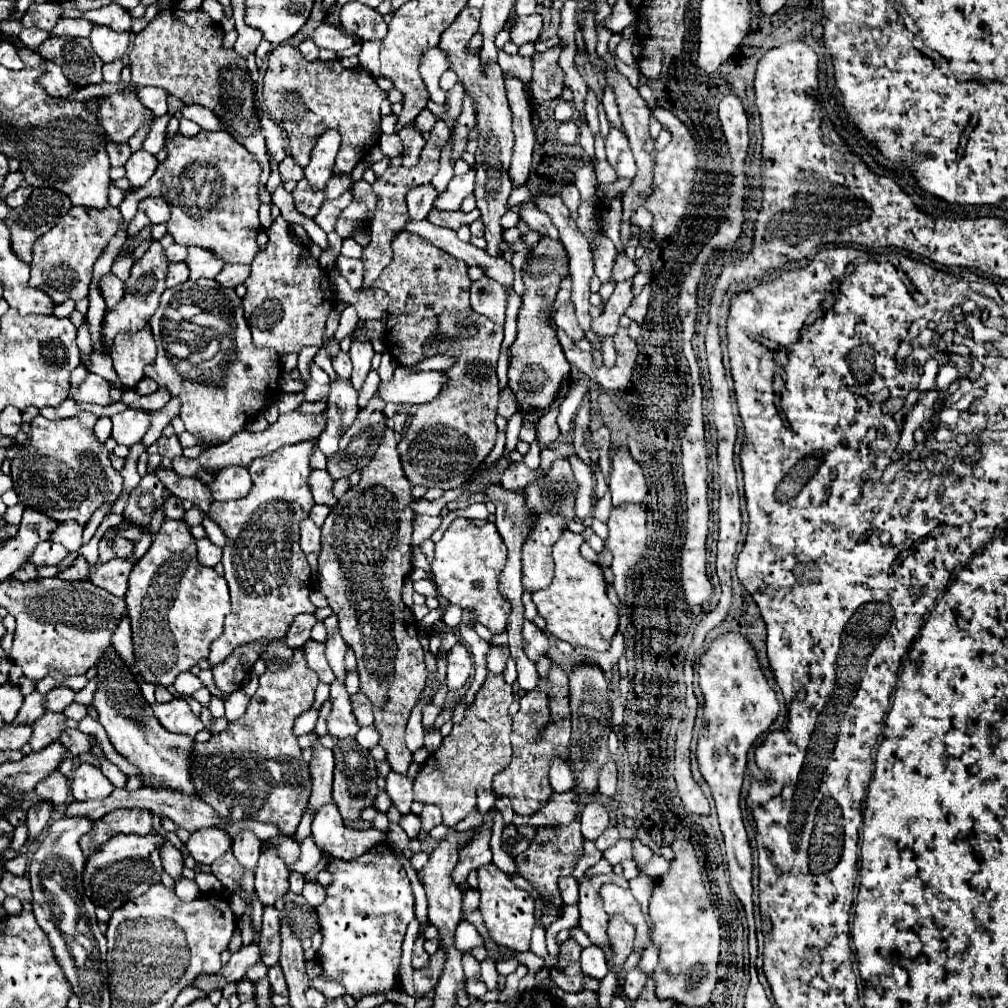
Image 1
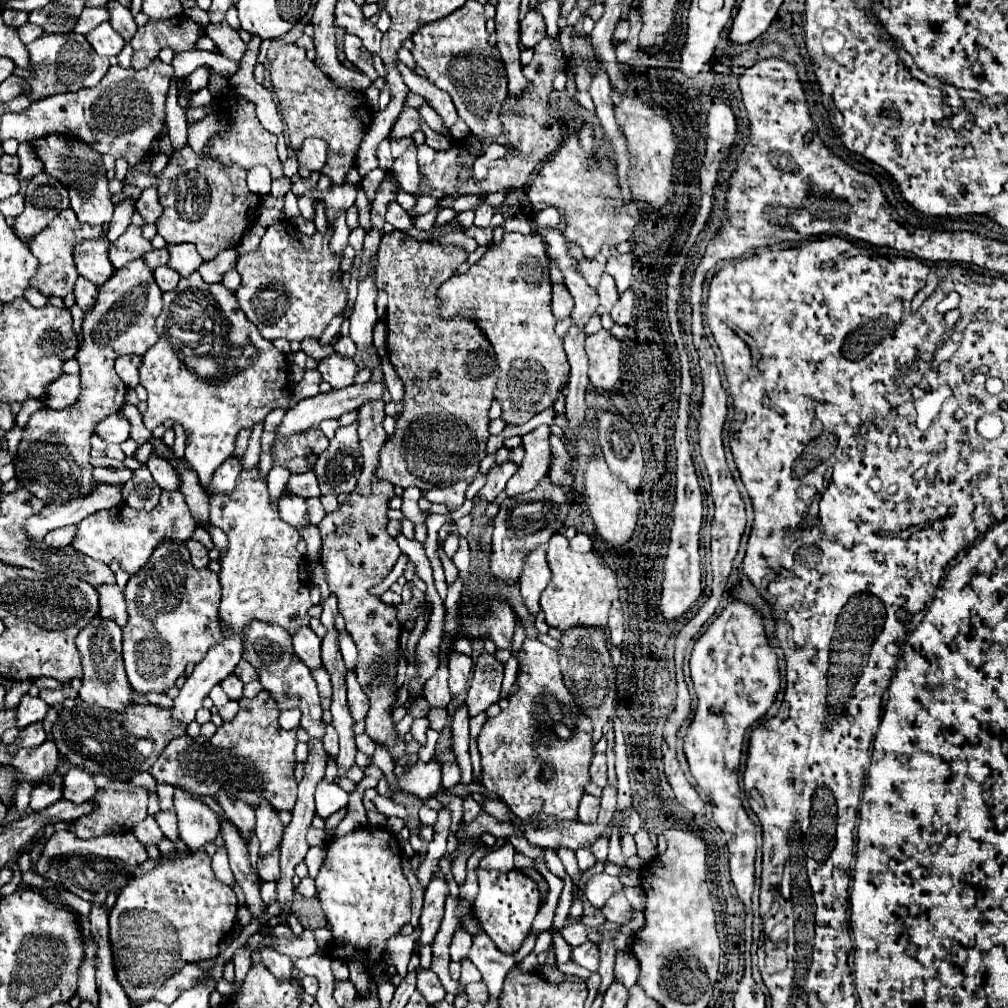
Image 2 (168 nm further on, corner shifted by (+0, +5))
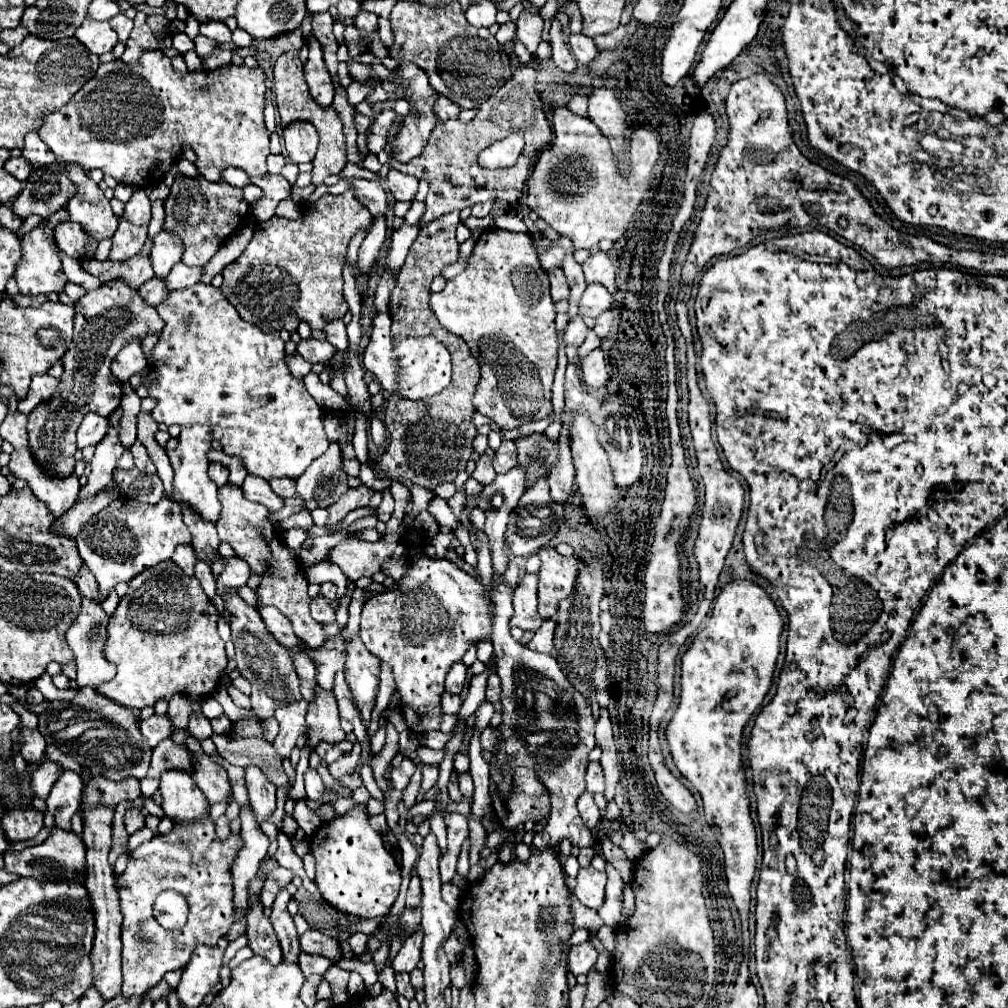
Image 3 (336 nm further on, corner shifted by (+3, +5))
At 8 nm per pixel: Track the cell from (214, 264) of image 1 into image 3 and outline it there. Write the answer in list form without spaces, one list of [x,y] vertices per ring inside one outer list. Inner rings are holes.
[[[161,231],[153,239],[153,251],[151,251],[151,261],[153,261],[153,271],[157,277],[167,277],[171,267],[181,261],[183,255],[183,241],[175,233]]]

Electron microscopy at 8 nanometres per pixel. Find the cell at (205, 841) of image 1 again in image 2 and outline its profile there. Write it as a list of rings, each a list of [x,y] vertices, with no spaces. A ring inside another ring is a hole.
[[[178,787],[174,791],[174,809],[178,813],[180,839],[192,851],[204,847],[208,841],[214,841],[220,833],[218,815],[200,799],[200,795]]]

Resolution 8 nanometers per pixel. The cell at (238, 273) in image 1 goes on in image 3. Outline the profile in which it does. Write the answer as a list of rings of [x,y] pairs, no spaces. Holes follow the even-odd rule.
[[[181,261],[173,265],[171,273],[165,277],[165,283],[167,283],[167,289],[169,291],[175,291],[175,289],[183,289],[183,287],[191,287],[195,283],[201,283],[201,277],[203,277],[205,269],[199,267],[189,267],[189,265],[183,265]]]

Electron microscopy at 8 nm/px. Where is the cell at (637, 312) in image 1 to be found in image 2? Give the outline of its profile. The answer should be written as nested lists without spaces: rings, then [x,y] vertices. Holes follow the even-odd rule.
[[[624,291],[618,299],[618,303],[610,311],[612,321],[616,325],[628,325],[634,319],[634,295],[632,291]]]

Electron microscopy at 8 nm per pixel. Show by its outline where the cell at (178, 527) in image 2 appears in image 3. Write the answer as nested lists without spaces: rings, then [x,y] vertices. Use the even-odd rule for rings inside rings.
[[[167,495],[157,505],[139,503],[135,499],[115,499],[107,509],[99,511],[75,537],[79,555],[99,583],[101,595],[109,595],[119,581],[131,581],[143,569],[171,559],[175,545],[191,543],[191,533],[183,523],[179,503]],[[147,539],[153,545],[147,545]]]

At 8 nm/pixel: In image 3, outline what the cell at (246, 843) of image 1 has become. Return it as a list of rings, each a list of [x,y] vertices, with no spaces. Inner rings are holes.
[[[189,737],[185,743],[193,753],[195,753],[195,773],[193,779],[197,783],[197,787],[205,793],[207,801],[213,803],[229,803],[231,797],[231,783],[227,777],[227,771],[223,767],[219,767],[217,763],[209,761],[207,755],[201,751],[201,745],[197,739]]]

